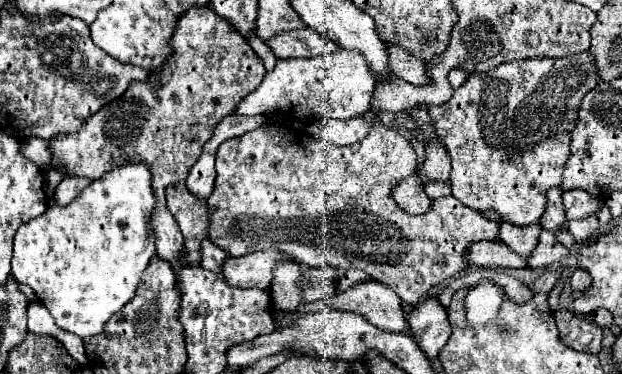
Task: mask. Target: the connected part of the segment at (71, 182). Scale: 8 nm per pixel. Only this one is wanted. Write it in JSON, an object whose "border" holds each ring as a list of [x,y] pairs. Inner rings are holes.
{"border":[[[66,176],[58,188],[54,190],[54,198],[60,202],[60,204],[70,204],[92,180],[90,178],[84,178],[84,176]]]}

